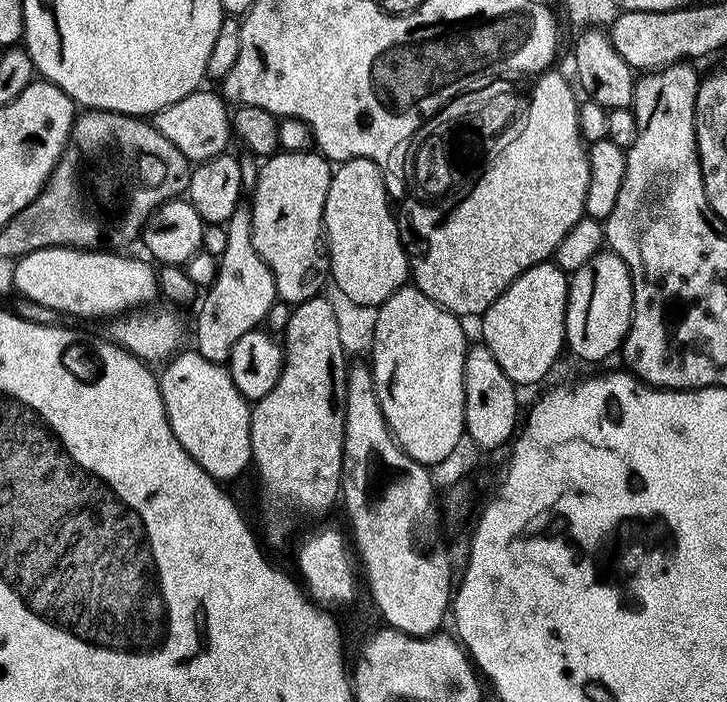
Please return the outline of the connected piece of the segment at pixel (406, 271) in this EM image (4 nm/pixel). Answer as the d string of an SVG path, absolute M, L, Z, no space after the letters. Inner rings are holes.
M345 160L332 173L324 207L326 255L330 278L346 292L350 301L375 308L397 288L405 287L410 276L410 256L404 253L400 228L392 217L390 197L382 170L372 160Z

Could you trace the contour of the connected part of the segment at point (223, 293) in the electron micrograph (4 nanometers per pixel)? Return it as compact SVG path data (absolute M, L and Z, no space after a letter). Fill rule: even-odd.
M242 200L224 226L226 240L220 256L214 282L196 316L195 351L210 361L225 363L232 346L241 336L257 329L264 316L277 301L273 274L261 260L258 248L252 242L252 205Z

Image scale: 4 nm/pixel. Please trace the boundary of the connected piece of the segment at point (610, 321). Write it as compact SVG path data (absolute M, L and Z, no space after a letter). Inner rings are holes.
M602 250L590 258L568 281L568 301L564 310L564 338L567 347L580 360L604 360L611 352L621 351L632 317L632 275L621 256L611 250Z

